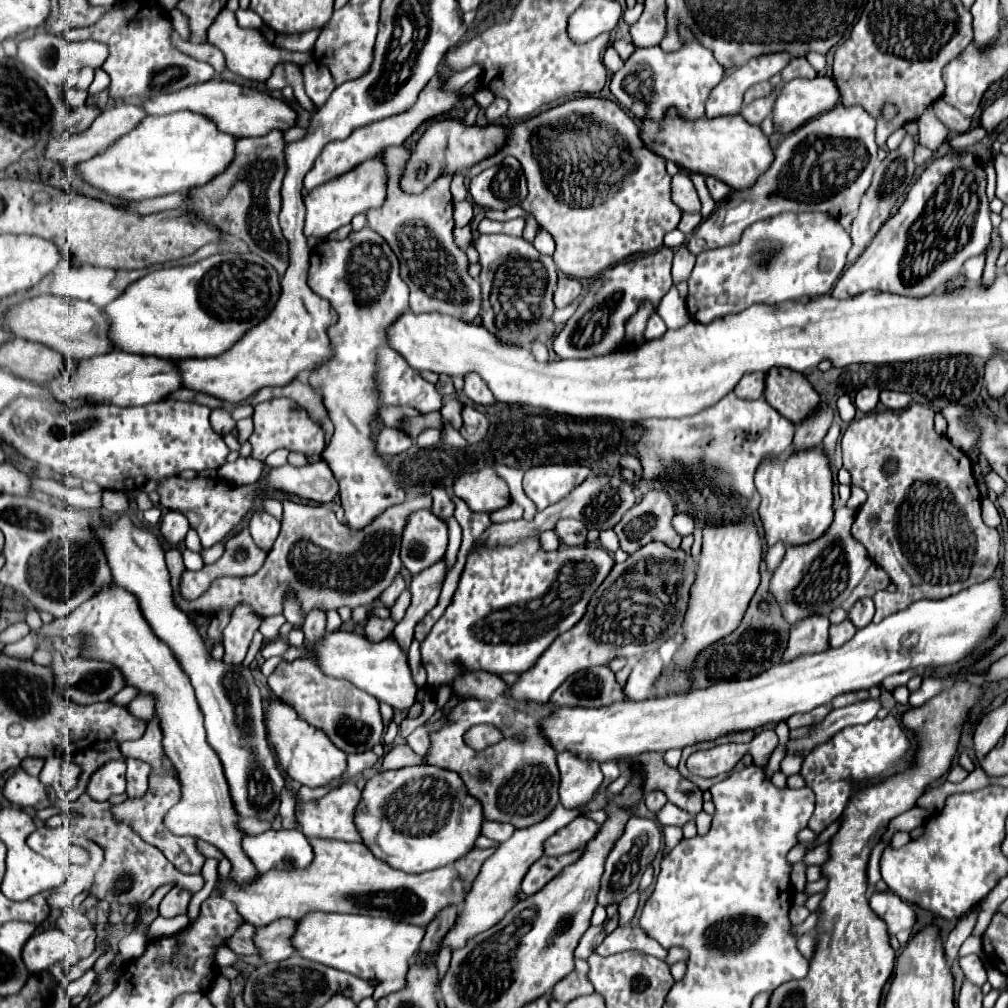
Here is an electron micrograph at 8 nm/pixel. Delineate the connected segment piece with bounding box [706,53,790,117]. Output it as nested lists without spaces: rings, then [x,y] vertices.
[[[768,53],[764,57],[754,57],[740,69],[728,73],[710,93],[706,117],[740,113],[746,89],[760,81],[768,81],[772,75],[780,73],[784,65],[788,65],[788,61],[790,61],[788,53]]]

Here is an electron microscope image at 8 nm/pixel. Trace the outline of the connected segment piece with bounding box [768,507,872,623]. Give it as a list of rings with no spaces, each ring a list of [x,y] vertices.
[[[840,507],[834,511],[834,521],[824,537],[812,541],[812,545],[800,545],[800,549],[786,549],[782,563],[772,573],[768,595],[788,623],[798,623],[812,615],[828,615],[832,609],[840,607],[850,597],[854,587],[864,579],[872,559],[868,557],[864,545],[852,537],[852,521],[854,511]]]

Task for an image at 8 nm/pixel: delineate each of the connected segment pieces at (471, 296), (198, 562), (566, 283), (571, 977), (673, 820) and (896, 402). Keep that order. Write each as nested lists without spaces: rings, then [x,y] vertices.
[[[388,147],[380,159],[386,165],[386,201],[378,209],[368,209],[368,227],[382,235],[396,257],[400,259],[400,273],[410,287],[412,313],[448,313],[462,321],[474,321],[480,315],[480,283],[466,271],[468,259],[462,249],[456,247],[452,229],[452,195],[450,175],[438,177],[432,187],[420,195],[404,195],[400,189],[400,169],[408,161],[406,147]]]
[[[184,551],[184,565],[186,565],[186,569],[190,569],[190,571],[196,571],[196,569],[202,569],[204,567],[204,563],[202,563],[202,557],[198,555],[198,553],[192,553],[192,551]]]
[[[560,277],[558,289],[556,289],[556,295],[554,295],[556,309],[568,307],[580,293],[582,293],[582,283],[580,281],[576,281],[574,277]]]
[[[576,959],[576,967],[572,973],[568,973],[560,983],[554,985],[552,995],[562,1001],[568,1003],[580,995],[590,995],[594,991],[592,983],[588,981],[588,963],[584,959]]]
[[[672,803],[664,805],[664,809],[656,817],[658,817],[660,825],[676,825],[676,827],[684,827],[688,821],[694,821],[694,815],[684,813],[682,809],[678,809]]]
[[[882,391],[880,401],[884,403],[886,409],[906,409],[910,403],[908,393],[896,393],[896,391]]]

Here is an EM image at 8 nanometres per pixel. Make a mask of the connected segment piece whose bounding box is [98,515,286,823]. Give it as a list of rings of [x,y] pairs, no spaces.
[[[122,515],[118,521],[98,529],[98,537],[108,551],[108,563],[114,583],[138,599],[140,611],[154,635],[170,647],[196,691],[198,705],[204,713],[204,727],[210,747],[218,753],[224,775],[230,785],[230,799],[238,817],[254,817],[272,823],[280,807],[280,791],[284,775],[276,765],[276,757],[264,737],[262,697],[254,683],[252,669],[244,663],[230,665],[214,659],[192,619],[174,603],[170,575],[164,563],[164,547],[160,537],[146,529],[138,529]]]

